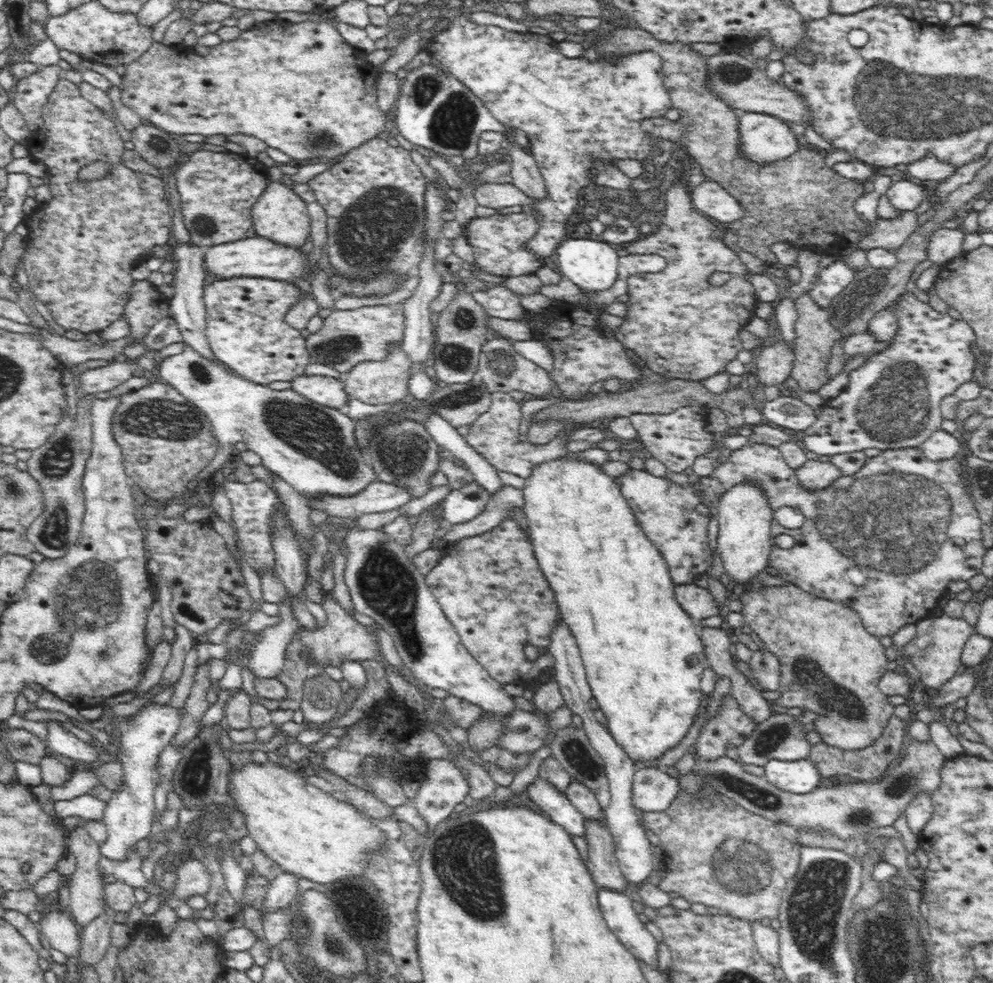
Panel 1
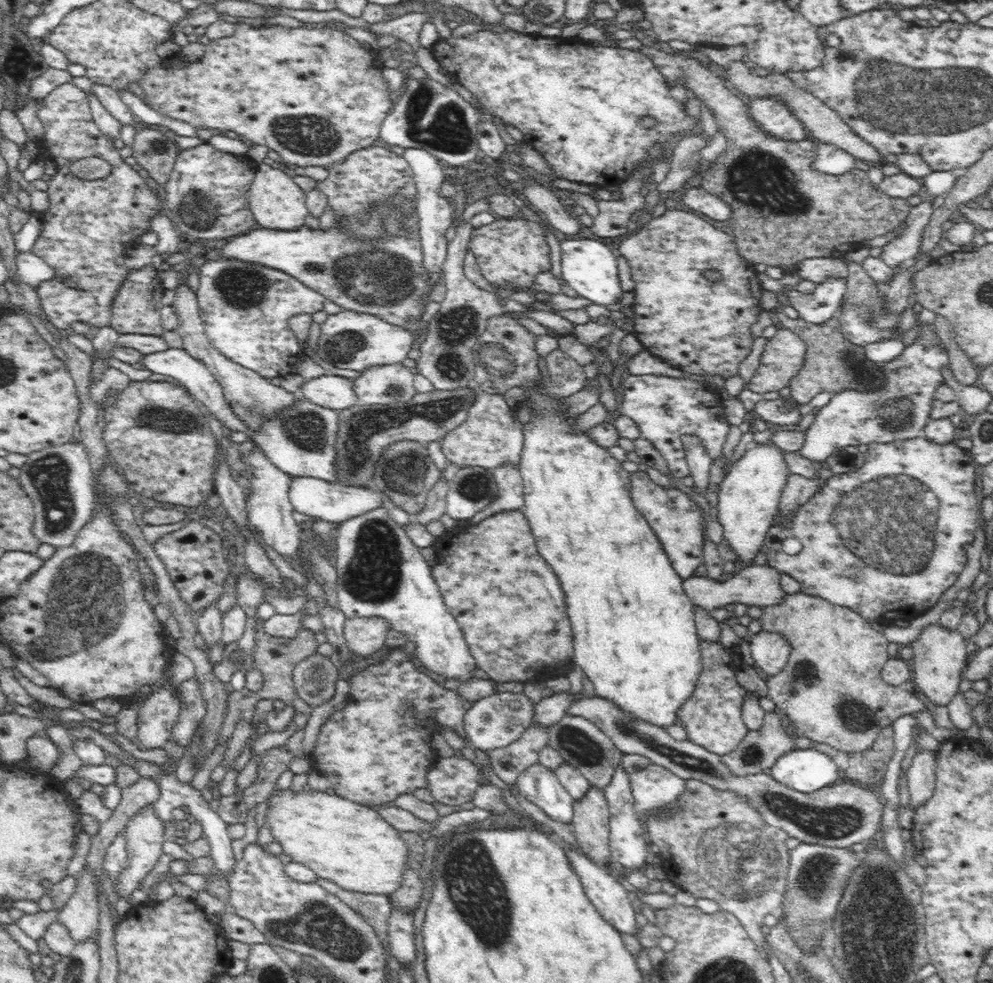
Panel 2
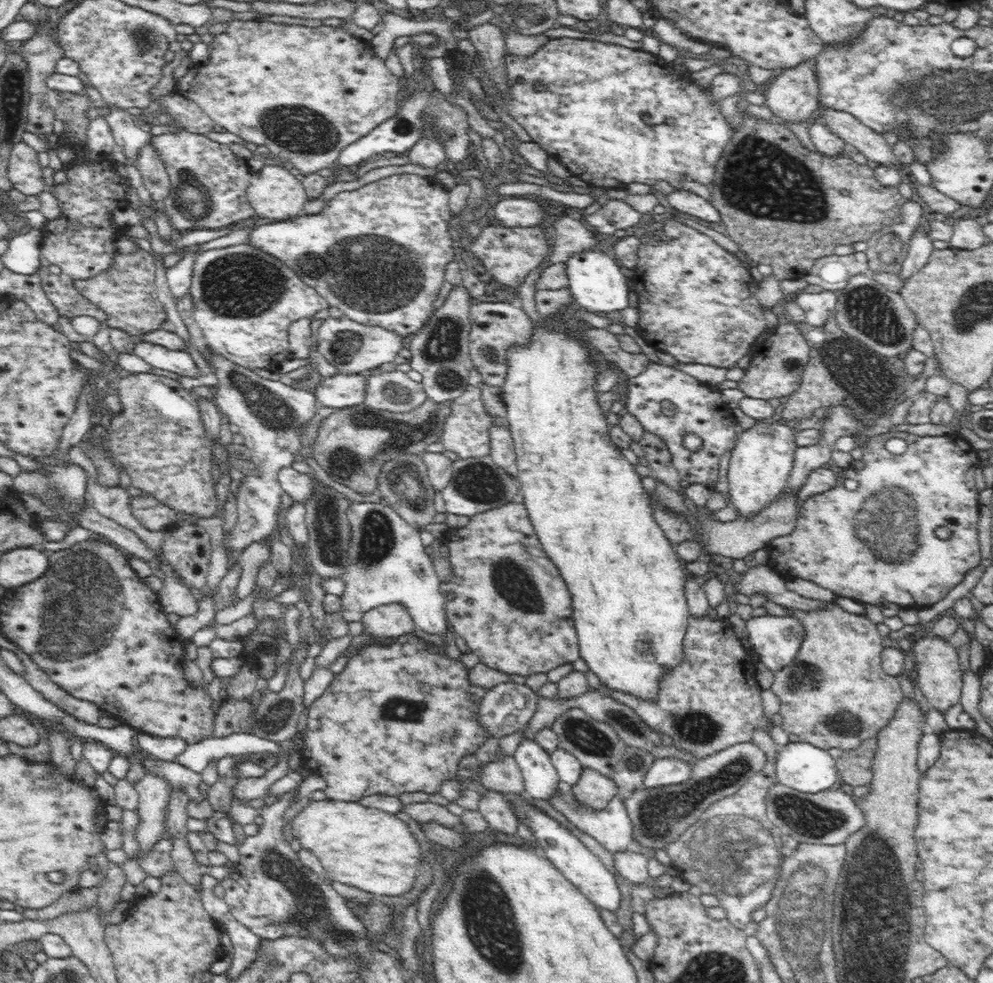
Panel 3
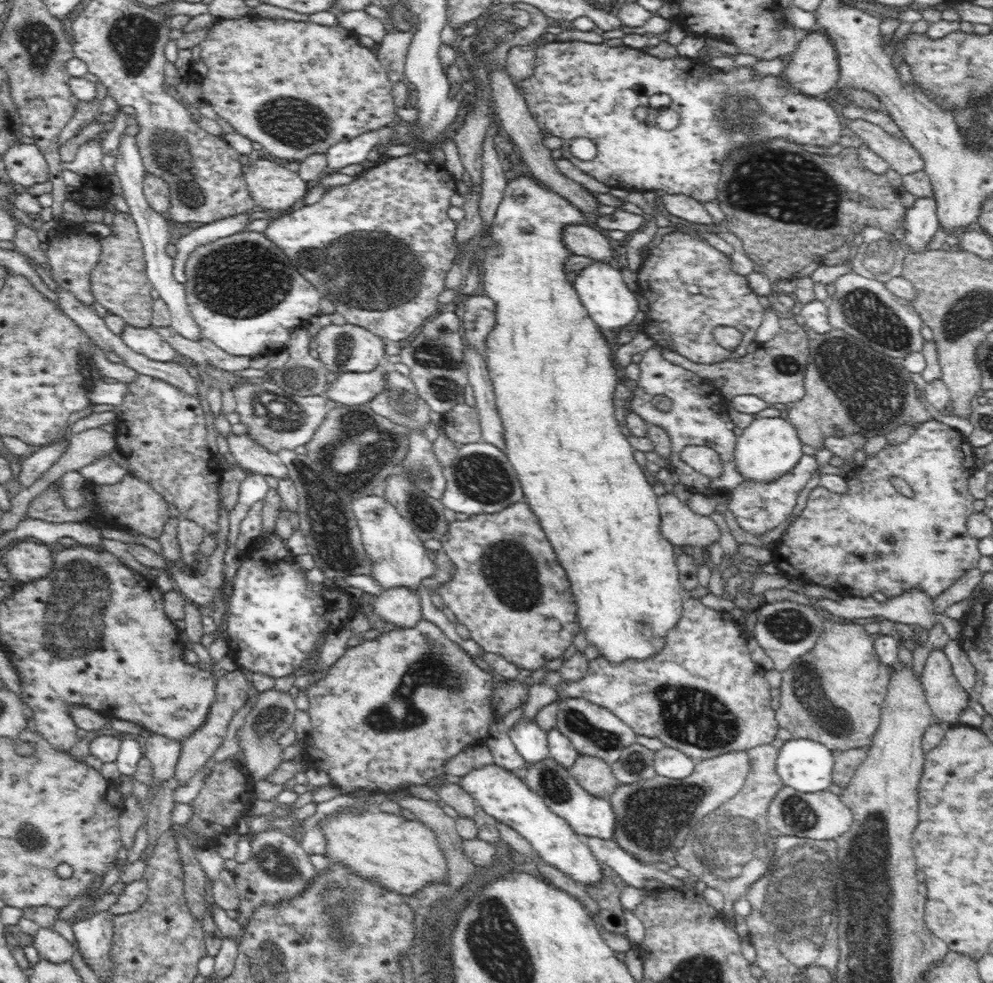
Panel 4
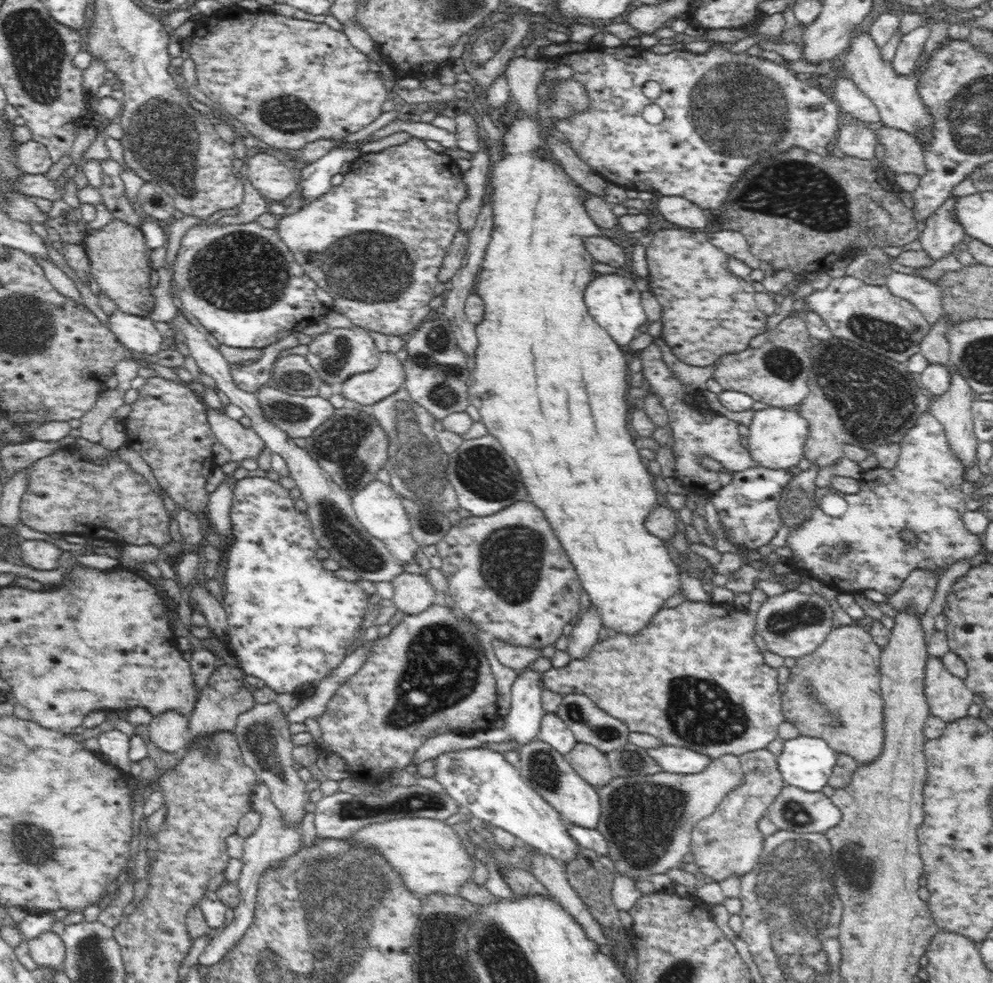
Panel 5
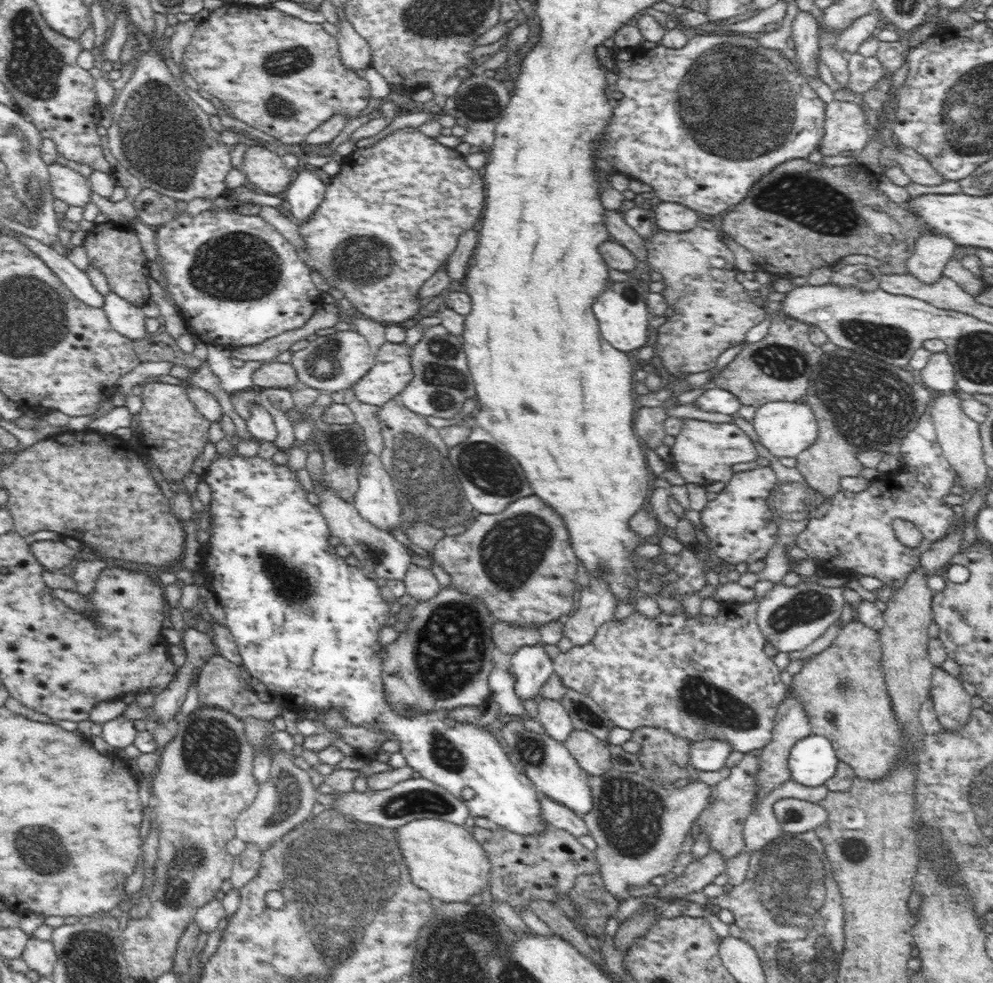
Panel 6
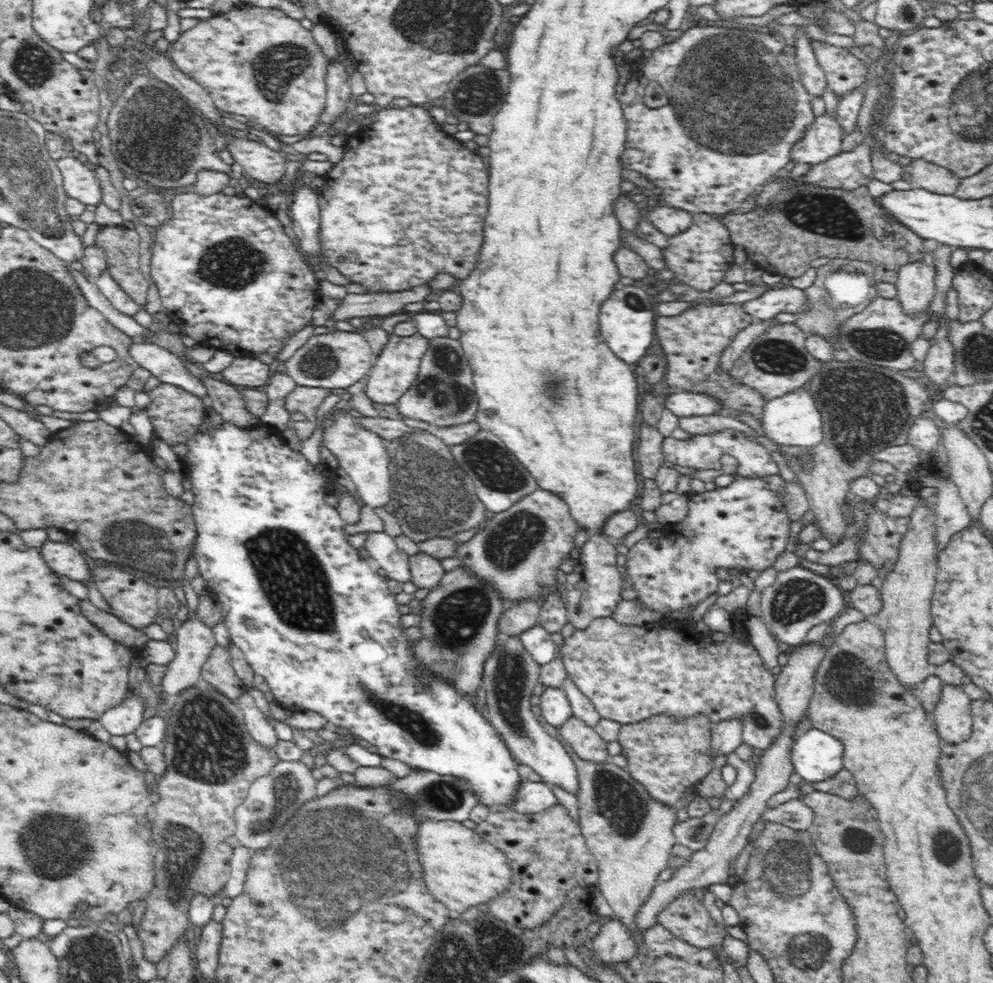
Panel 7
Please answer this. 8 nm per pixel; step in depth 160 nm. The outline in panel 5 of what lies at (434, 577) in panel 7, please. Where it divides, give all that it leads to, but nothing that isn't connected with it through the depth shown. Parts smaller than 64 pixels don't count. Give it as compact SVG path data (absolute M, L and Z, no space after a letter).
M404 572L396 576L391 584L394 589L392 600L405 615L424 612L429 606L439 602L436 590L424 575Z

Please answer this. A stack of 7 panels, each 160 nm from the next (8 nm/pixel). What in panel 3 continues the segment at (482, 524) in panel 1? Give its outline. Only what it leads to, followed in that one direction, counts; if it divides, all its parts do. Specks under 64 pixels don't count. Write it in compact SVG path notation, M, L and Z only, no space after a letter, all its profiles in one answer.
M492 425L490 428L490 456L494 464L498 464L513 478L518 476L516 452L511 433L504 425Z

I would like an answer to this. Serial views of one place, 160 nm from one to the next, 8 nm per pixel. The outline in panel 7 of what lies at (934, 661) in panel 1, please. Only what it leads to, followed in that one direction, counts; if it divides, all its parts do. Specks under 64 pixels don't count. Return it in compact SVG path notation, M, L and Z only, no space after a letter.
M942 686L940 700L936 703L932 720L945 745L953 746L968 740L972 732L972 699L959 686Z

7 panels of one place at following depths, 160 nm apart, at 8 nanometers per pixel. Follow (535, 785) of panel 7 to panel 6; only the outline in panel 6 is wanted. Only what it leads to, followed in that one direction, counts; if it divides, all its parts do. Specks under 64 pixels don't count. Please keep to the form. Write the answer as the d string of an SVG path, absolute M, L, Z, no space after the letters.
M544 794L539 796L539 805L543 820L549 822L552 827L566 830L576 838L583 834L589 835L588 827L582 817L571 811L570 808L554 802L554 799Z

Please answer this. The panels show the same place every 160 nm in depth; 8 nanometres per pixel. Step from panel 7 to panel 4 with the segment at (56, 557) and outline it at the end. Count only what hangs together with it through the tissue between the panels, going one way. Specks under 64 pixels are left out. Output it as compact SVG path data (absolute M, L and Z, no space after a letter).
M21 541L11 546L7 546L2 555L2 562L4 562L5 568L11 573L10 580L14 580L20 583L29 583L37 581L46 577L53 568L53 554L50 549L43 543L33 543L31 541Z

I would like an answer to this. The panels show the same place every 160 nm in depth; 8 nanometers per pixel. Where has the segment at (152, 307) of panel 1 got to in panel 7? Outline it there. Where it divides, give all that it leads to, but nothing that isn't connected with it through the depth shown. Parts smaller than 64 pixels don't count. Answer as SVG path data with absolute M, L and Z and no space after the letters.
M123 225L102 226L96 243L106 253L107 271L136 304L148 300L150 283L139 270L140 236Z

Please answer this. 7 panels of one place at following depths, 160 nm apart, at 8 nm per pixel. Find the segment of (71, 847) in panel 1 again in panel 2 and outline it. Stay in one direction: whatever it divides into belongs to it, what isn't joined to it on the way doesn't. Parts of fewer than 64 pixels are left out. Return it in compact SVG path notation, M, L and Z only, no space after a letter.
M87 865L80 875L76 878L76 890L74 894L67 900L64 908L58 913L57 922L68 929L70 937L74 939L75 943L88 940L88 938L99 938L99 916L100 906L96 897L97 885Z

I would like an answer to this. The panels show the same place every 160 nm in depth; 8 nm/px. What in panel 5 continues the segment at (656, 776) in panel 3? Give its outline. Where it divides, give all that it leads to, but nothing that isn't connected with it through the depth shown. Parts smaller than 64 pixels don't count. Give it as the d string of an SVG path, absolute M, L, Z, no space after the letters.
M662 745L649 748L647 753L666 773L696 774L708 768L712 757L686 747Z

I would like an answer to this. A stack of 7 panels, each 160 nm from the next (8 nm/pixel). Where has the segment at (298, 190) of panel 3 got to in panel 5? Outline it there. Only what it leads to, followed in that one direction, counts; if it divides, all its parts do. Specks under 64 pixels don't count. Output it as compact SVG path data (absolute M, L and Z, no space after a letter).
M268 152L245 158L244 172L250 184L270 202L284 200L298 188L292 169Z

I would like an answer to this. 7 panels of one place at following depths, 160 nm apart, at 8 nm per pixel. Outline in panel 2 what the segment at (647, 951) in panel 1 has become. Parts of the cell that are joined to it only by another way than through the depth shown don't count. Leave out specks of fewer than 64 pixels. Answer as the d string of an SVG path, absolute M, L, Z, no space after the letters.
M568 847L566 852L569 852L569 860L574 865L574 871L581 877L581 883L584 885L585 895L589 897L591 903L598 910L598 913L616 930L622 934L629 936L637 936L639 928L637 928L636 914L632 908L632 902L628 898L628 891L622 887L620 881L616 881L612 874L608 874L606 867L600 867L598 863L594 863L590 857L577 854L575 849Z

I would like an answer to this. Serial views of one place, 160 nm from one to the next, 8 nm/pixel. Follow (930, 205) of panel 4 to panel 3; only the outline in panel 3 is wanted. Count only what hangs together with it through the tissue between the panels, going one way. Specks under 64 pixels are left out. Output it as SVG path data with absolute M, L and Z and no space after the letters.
M921 225L917 227L918 230L914 232L914 236L910 240L907 255L902 260L901 269L897 273L901 282L904 282L909 276L918 272L928 262L934 250L933 240L927 236Z

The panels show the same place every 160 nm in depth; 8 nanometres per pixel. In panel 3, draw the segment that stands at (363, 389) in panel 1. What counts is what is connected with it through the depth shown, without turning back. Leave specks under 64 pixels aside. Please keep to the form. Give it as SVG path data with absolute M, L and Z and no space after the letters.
M395 370L368 374L364 403L370 408L387 409L388 412L407 412L427 399L421 383L412 380L405 372Z

